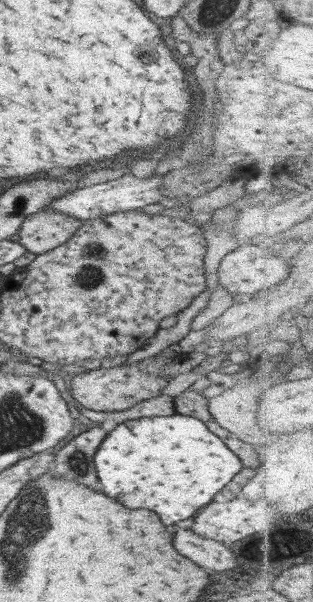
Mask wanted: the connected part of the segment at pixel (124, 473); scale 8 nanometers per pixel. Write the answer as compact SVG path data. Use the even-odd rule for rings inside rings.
M177 413L167 417L128 419L123 423L118 423L113 431L109 431L109 433L105 435L105 439L101 441L101 445L99 445L97 451L95 451L95 457L93 457L92 462L93 465L95 465L95 471L97 471L97 479L99 479L99 483L101 483L101 491L103 491L107 497L113 497L115 501L119 501L121 505L125 505L125 507L129 507L129 509L149 509L149 511L157 513L157 517L161 519L163 525L171 525L171 523L175 523L175 521L189 519L199 507L207 505L207 503L211 501L211 497L213 497L221 487L225 487L225 485L231 481L231 477L233 477L235 473L239 473L241 469L244 469L241 467L239 459L237 459L237 457L235 457L235 455L233 455L233 453L221 443L219 437L215 437L213 433L207 431L207 427L205 427L205 424L202 421L199 421L196 417L179 415Z

